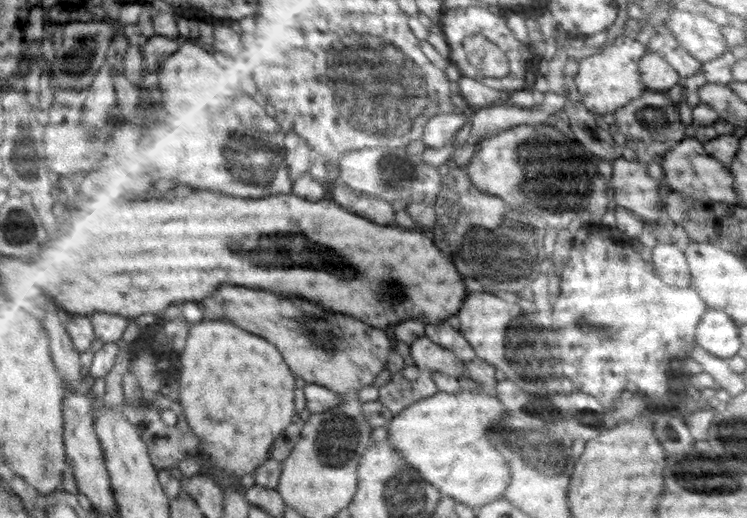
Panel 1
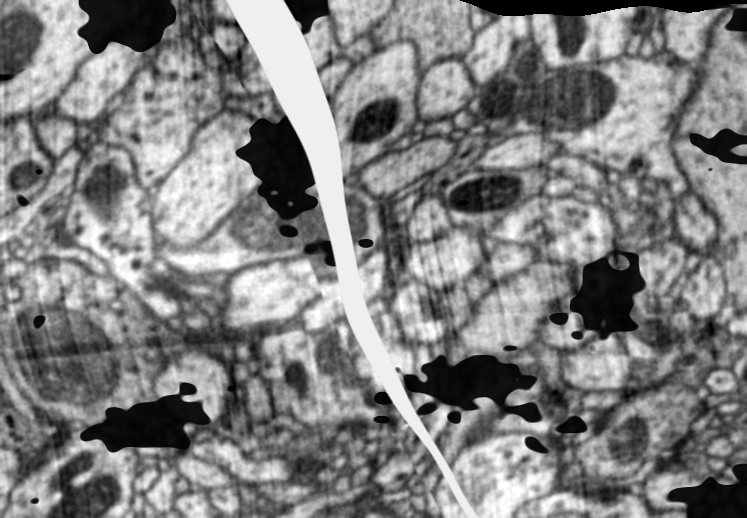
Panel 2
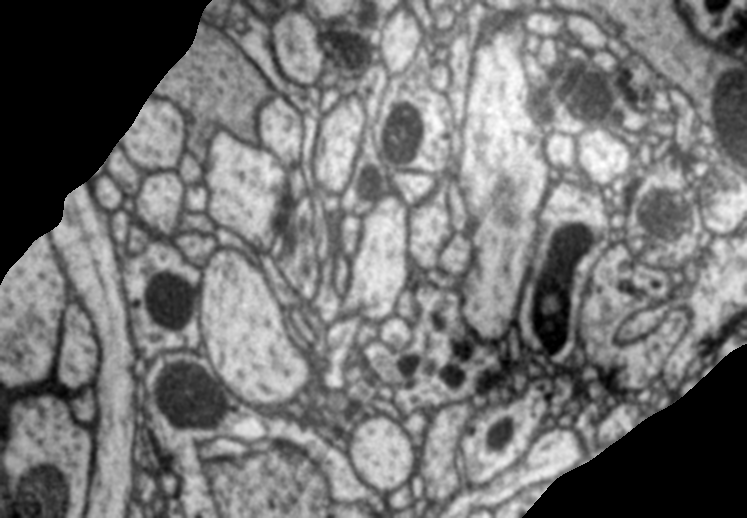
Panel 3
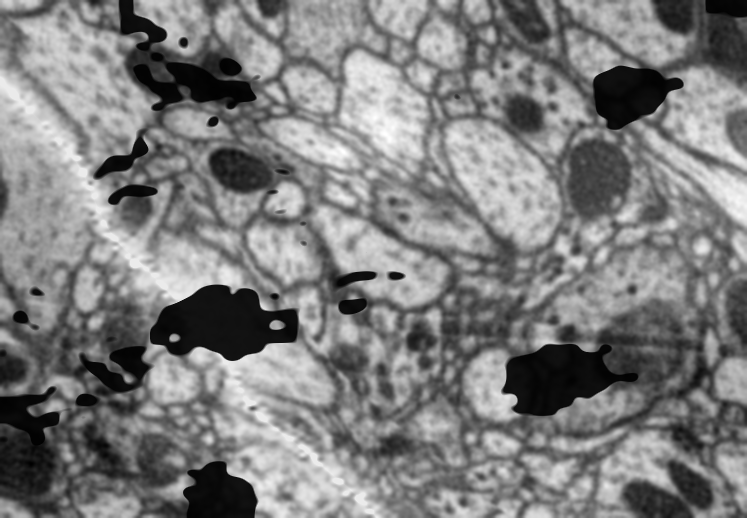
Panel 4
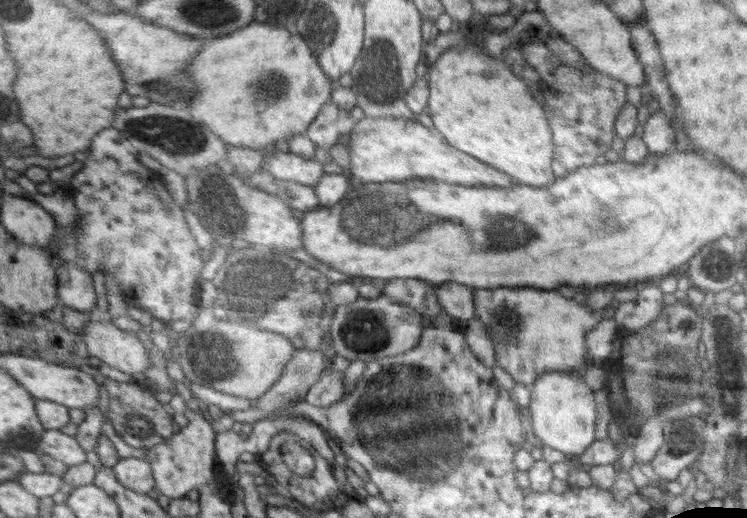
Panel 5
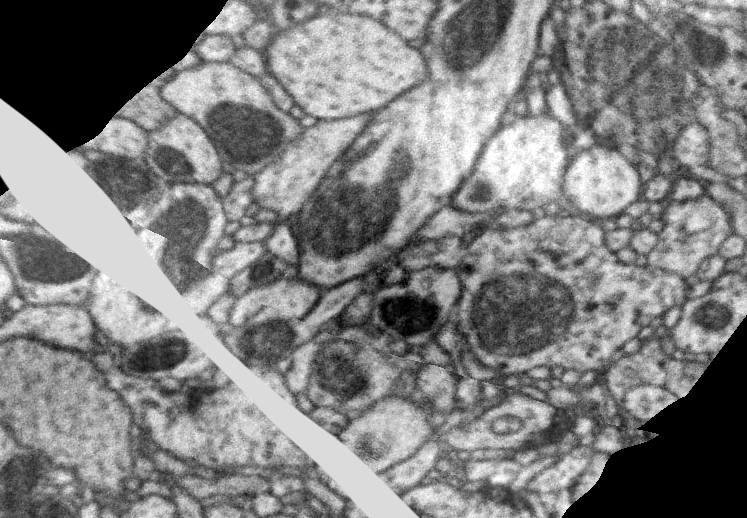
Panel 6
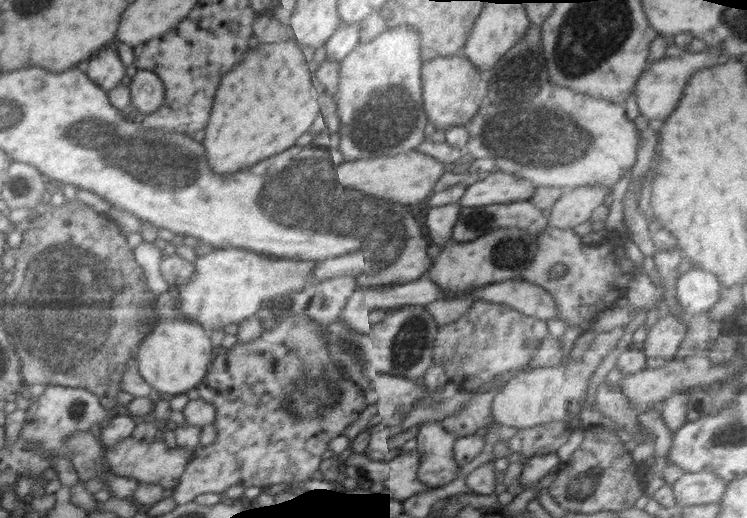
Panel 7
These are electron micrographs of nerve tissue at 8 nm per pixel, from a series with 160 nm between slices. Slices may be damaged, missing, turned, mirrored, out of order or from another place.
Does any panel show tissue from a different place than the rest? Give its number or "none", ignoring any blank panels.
none

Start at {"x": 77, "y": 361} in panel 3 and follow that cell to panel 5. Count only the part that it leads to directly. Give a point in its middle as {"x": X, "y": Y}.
{"x": 583, "y": 21}

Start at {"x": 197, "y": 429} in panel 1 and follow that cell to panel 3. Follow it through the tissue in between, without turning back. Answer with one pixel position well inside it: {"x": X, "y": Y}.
{"x": 243, "y": 332}

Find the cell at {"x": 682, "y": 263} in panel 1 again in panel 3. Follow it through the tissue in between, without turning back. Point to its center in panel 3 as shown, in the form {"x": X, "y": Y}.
{"x": 585, "y": 30}

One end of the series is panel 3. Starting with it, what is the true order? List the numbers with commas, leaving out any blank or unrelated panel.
3, 4, 2, 7, 6, 5, 1

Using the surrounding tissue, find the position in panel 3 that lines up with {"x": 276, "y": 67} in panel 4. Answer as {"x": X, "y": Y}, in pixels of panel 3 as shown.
{"x": 279, "y": 77}

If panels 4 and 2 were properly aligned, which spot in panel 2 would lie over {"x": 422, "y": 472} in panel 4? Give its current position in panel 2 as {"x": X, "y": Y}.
{"x": 306, "y": 455}

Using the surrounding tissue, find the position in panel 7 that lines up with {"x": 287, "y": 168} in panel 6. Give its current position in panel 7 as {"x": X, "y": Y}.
{"x": 385, "y": 163}

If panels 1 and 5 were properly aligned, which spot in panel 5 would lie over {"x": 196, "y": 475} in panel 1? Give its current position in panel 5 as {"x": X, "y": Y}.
{"x": 496, "y": 10}

